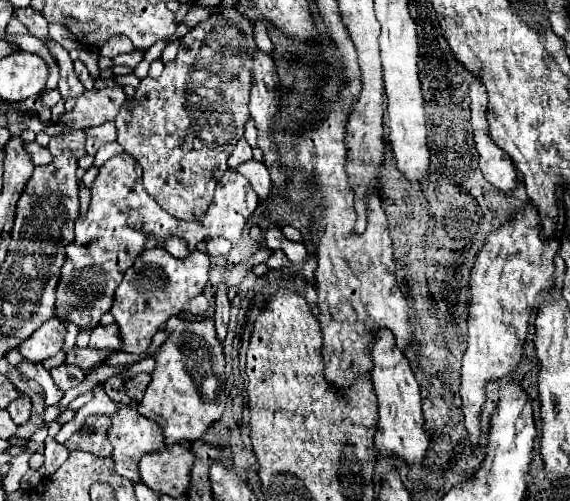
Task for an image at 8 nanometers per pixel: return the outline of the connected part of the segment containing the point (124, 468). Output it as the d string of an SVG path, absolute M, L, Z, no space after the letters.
M131 400L129 404L121 404L121 402L115 402L115 404L117 404L117 412L111 414L111 428L107 432L107 440L113 446L111 460L115 464L115 472L119 472L129 480L139 480L137 462L143 454L163 448L163 432L159 432L159 424L151 424L151 420L147 420L145 416L139 416L135 400Z

